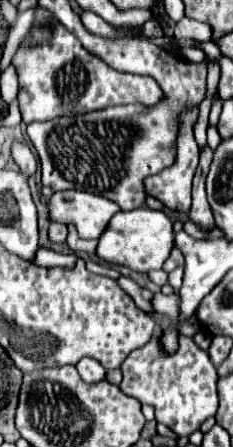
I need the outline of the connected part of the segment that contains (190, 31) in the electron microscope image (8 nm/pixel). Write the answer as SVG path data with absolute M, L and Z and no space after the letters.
M182 19L176 23L174 29L176 39L196 39L196 41L210 41L212 39L212 27L202 21L192 21L192 19Z

